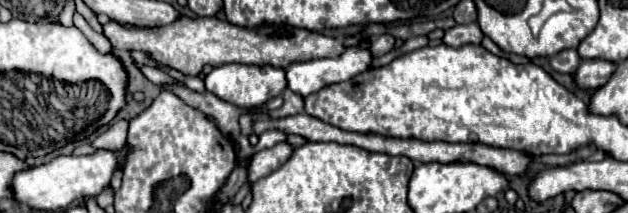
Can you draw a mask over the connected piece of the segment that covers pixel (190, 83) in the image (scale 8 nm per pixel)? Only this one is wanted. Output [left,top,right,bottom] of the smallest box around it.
[162,67,206,92]

